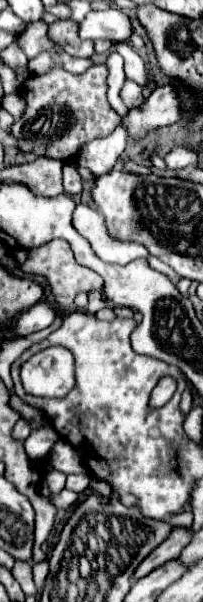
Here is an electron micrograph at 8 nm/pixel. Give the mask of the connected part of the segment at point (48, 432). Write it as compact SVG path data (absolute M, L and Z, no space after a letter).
M45 422L45 426L41 428L33 428L29 438L25 440L25 450L27 456L33 460L41 460L49 454L49 450L53 448L53 442L57 442L57 432L53 432L53 426L49 426L49 422Z

